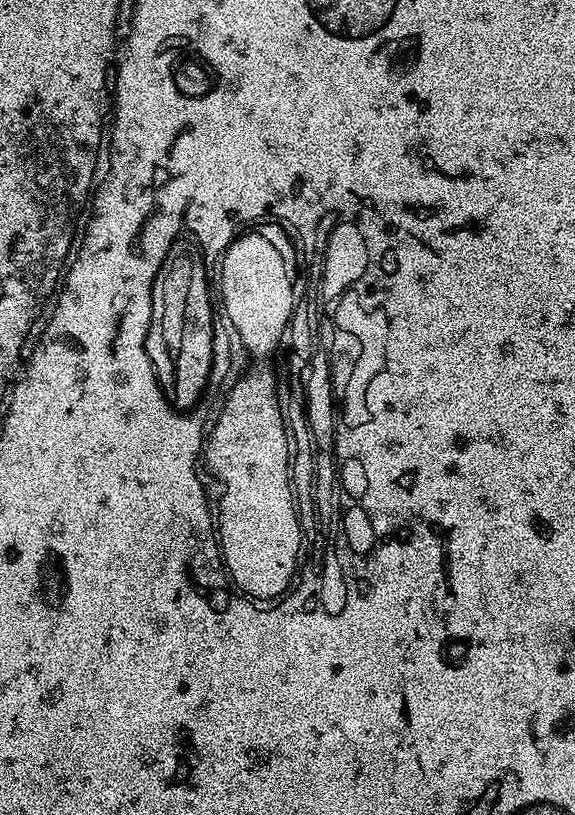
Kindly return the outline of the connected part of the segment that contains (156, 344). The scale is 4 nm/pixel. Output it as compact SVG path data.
M177 238L172 243L152 283L152 317L146 350L164 397L174 408L191 410L202 399L214 372L214 309L204 253L200 251L195 239L184 239Z

